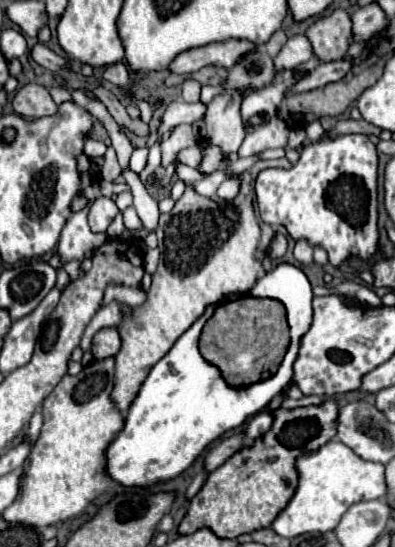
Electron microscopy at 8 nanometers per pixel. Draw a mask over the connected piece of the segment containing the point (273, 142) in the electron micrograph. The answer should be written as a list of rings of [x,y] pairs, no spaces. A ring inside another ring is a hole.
[[[277,116],[271,118],[271,122],[267,122],[265,126],[255,126],[253,130],[255,132],[247,134],[247,138],[241,144],[241,150],[237,152],[241,158],[251,156],[251,154],[259,154],[269,148],[285,148],[287,146],[289,128]]]

